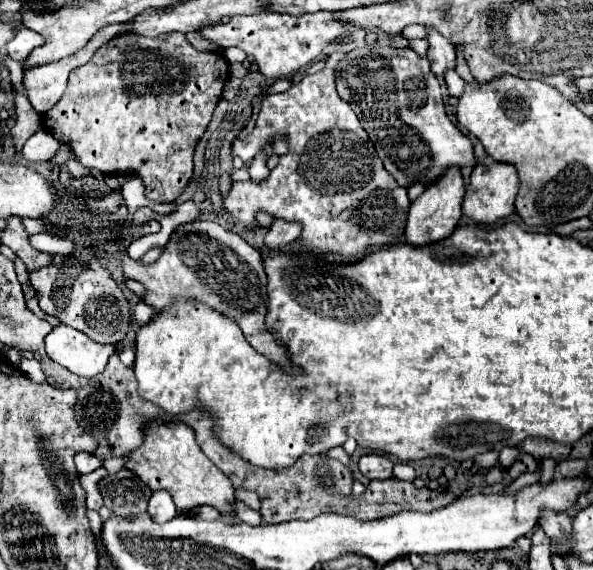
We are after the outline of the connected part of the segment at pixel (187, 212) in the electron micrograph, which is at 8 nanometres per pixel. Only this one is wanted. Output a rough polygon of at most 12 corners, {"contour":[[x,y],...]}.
{"contour":[[185,201],[169,219],[175,217],[175,227],[199,219],[199,205]]}

